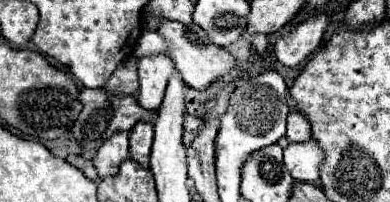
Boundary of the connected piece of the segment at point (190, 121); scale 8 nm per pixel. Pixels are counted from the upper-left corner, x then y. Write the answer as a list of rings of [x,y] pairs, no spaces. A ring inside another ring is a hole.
[[[186,113],[186,119],[184,119],[184,137],[182,137],[182,141],[192,141],[200,127],[202,127],[202,121],[200,121],[198,117],[192,117],[192,115]]]

